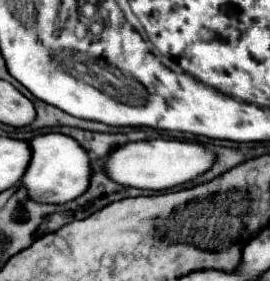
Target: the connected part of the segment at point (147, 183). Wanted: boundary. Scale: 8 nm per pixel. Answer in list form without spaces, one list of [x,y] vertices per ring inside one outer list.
[[[158,138],[158,140],[126,142],[114,148],[104,158],[104,170],[112,182],[122,186],[132,186],[140,190],[168,190],[204,174],[212,166],[212,162],[214,162],[212,152],[208,152],[200,144]]]

